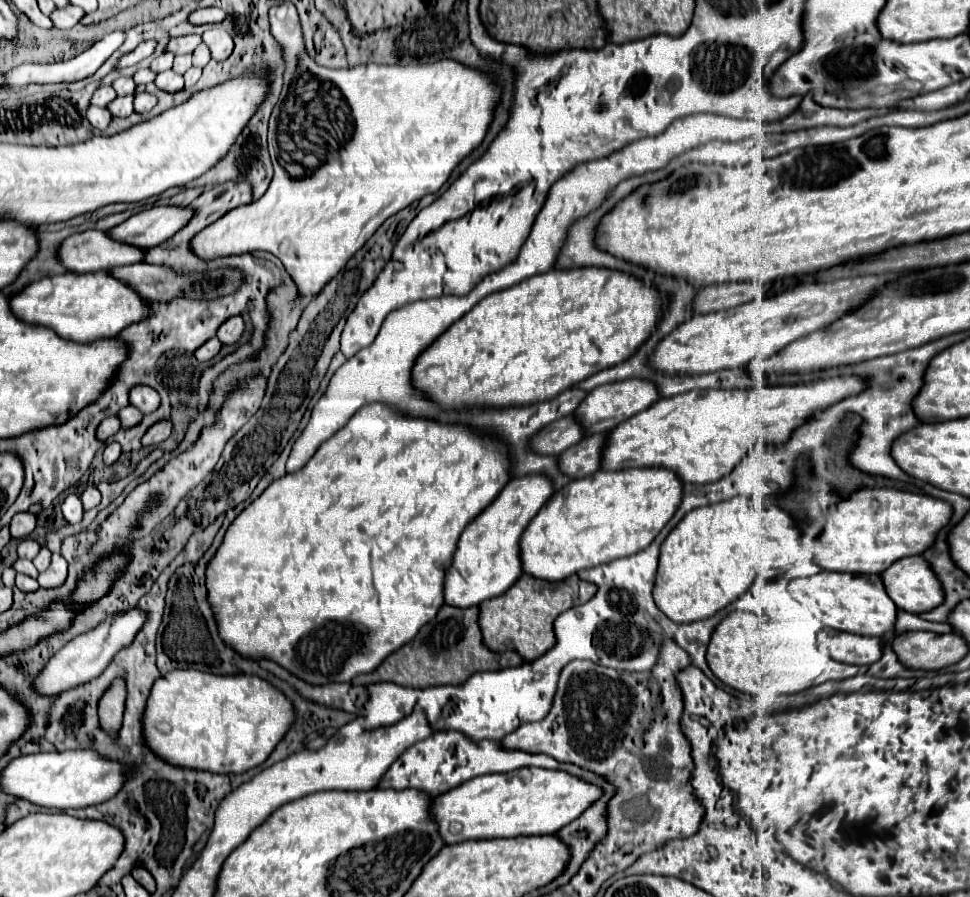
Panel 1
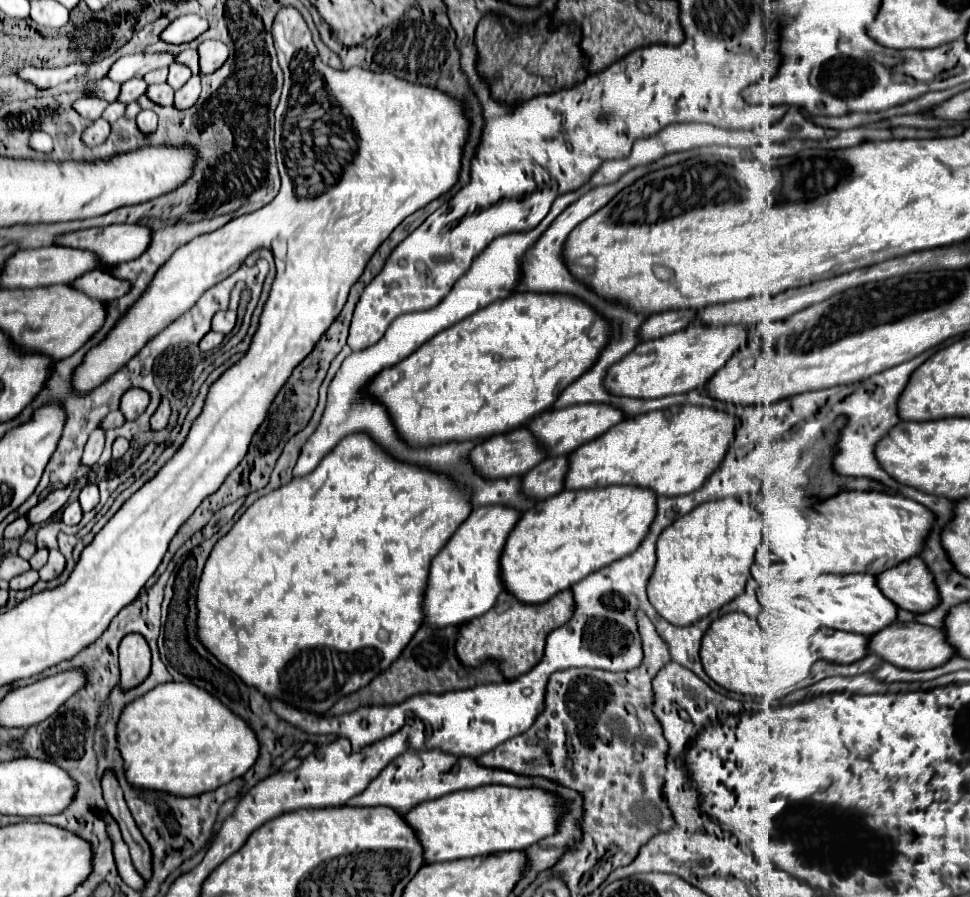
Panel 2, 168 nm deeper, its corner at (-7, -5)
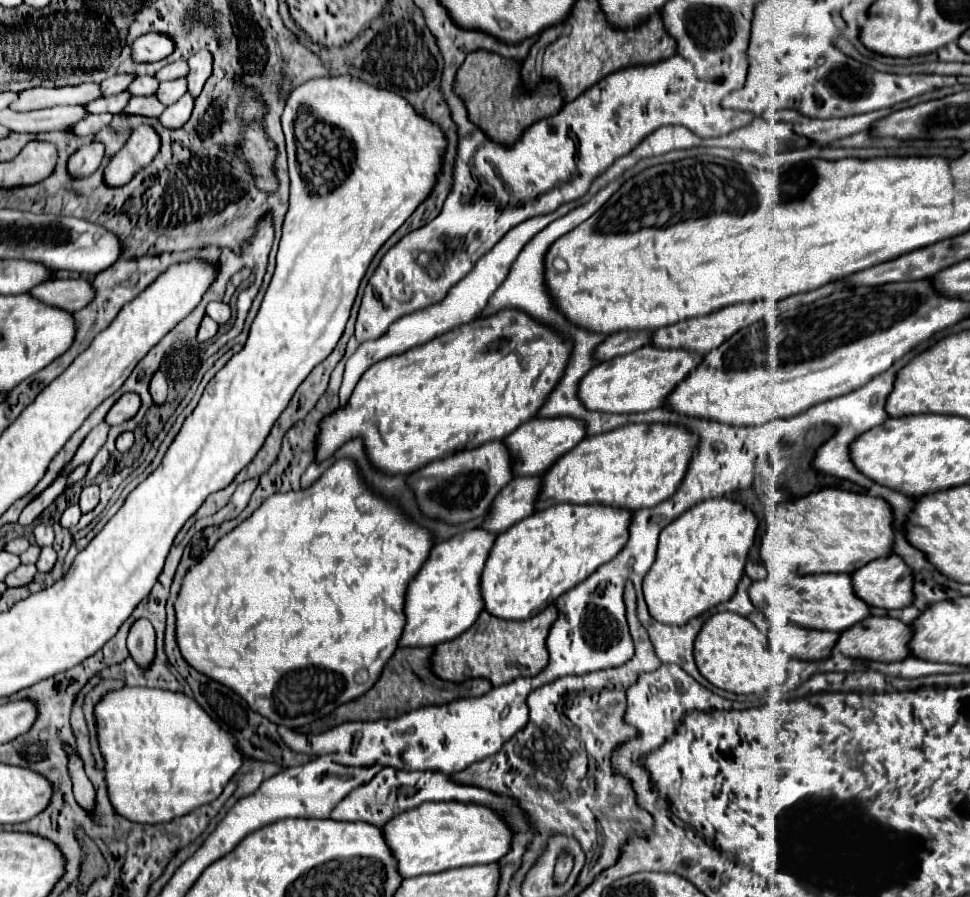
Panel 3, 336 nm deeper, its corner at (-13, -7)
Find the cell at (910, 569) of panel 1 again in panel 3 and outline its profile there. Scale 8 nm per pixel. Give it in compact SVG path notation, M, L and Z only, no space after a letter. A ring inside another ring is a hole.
M896 554L868 562L850 578L854 592L868 606L892 610L912 602L912 572Z

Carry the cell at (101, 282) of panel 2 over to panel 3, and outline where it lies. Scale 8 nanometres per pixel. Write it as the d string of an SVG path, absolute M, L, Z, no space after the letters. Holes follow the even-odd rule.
M48 280L34 286L34 290L30 290L28 294L32 298L38 298L38 302L58 306L66 312L76 312L84 308L94 296L92 284L86 280Z

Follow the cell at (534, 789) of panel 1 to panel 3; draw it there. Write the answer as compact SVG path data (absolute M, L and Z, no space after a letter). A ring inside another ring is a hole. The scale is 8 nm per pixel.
M426 802L392 818L392 822L382 826L382 834L386 846L398 858L398 872L404 878L496 862L510 850L512 838L510 828L490 808L460 802Z

